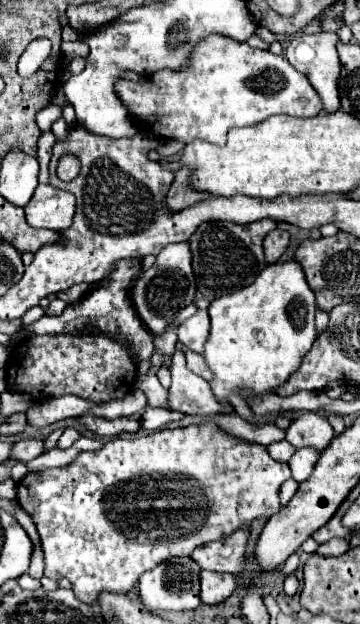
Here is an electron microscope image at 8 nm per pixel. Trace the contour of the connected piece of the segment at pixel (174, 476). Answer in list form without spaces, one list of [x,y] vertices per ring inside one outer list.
[[[200,423],[200,425],[180,427],[180,429],[164,429],[164,431],[156,431],[156,433],[150,433],[150,435],[136,437],[136,439],[110,439],[98,451],[84,451],[84,453],[80,453],[76,457],[76,461],[72,465],[68,465],[68,467],[46,469],[46,471],[42,471],[42,475],[40,473],[28,473],[20,481],[20,485],[18,485],[18,503],[32,517],[32,521],[34,521],[38,533],[40,533],[40,541],[42,541],[42,549],[44,549],[44,559],[46,559],[44,575],[50,577],[50,579],[66,577],[74,585],[72,587],[74,595],[80,601],[96,603],[102,589],[108,589],[108,591],[114,591],[114,593],[128,593],[130,589],[136,587],[140,573],[160,565],[168,557],[190,555],[202,543],[226,537],[226,535],[234,533],[238,527],[242,527],[246,523],[252,523],[256,517],[262,517],[262,515],[264,517],[272,517],[280,509],[278,489],[284,483],[284,479],[288,479],[288,477],[290,477],[288,463],[274,461],[268,455],[268,449],[264,445],[232,437],[232,435],[224,433],[222,429],[218,429],[214,423],[208,423],[208,425]]]

